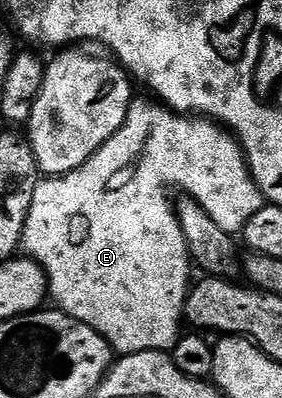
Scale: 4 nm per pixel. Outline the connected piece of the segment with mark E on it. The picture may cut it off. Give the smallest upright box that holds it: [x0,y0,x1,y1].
[22,97,265,356]

